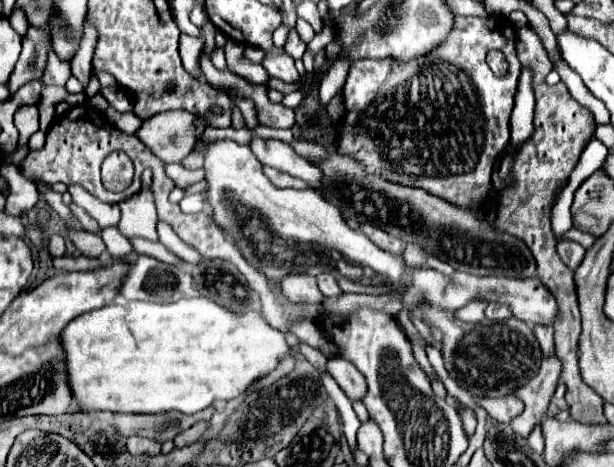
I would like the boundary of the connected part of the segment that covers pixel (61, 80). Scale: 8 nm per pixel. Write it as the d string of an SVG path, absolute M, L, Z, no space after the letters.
M49 50L47 56L47 66L43 68L43 76L35 84L55 84L55 86L65 86L65 82L71 78L71 62L59 58L55 50Z

